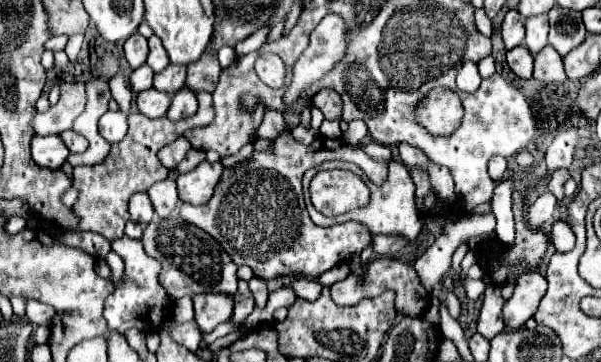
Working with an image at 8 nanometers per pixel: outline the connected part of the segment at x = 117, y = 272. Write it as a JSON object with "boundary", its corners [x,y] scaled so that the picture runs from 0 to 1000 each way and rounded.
{"boundary":[[[181,696],[175,718],[178,718],[181,740],[185,740],[185,768],[181,768],[181,773],[185,773],[191,790],[198,790],[198,785],[201,785],[201,773],[205,773],[205,746],[208,746],[205,718],[201,718],[191,696]]]}

